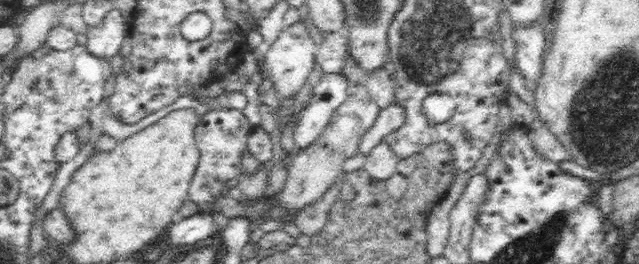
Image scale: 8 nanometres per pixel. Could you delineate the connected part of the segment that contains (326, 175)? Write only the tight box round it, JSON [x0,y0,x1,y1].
[273,82,381,210]

